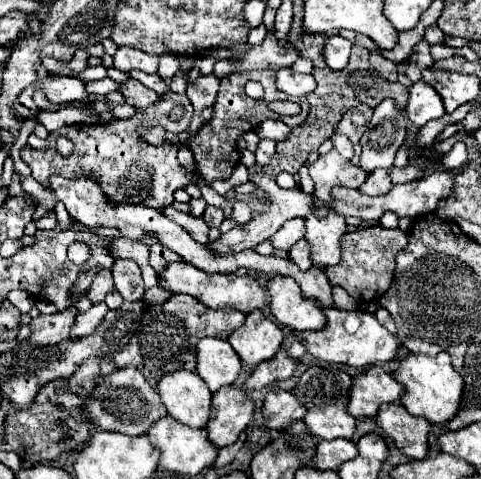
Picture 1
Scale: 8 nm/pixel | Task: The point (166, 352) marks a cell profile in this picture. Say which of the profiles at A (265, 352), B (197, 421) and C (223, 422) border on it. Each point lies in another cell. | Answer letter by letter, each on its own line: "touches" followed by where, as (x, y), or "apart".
A: touches (238, 326)
B: touches (173, 372)
C: apart

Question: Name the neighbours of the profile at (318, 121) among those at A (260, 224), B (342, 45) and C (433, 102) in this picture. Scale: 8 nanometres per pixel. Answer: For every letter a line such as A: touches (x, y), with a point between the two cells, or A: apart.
A: touches (264, 174)
B: touches (348, 62)
C: touches (407, 99)

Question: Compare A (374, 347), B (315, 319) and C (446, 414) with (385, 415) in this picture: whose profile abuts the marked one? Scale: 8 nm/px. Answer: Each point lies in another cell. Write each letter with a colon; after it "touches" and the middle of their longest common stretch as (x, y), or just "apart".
A: apart
B: apart
C: touches (414, 414)

